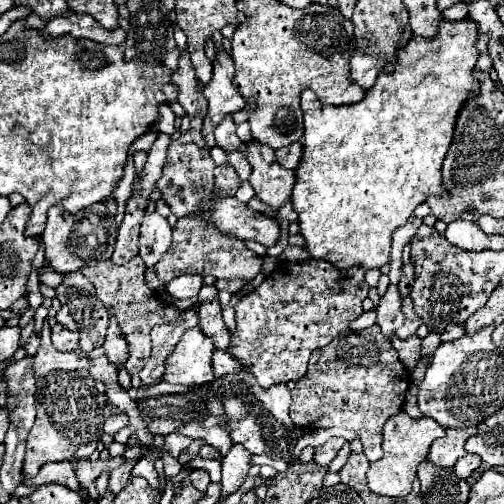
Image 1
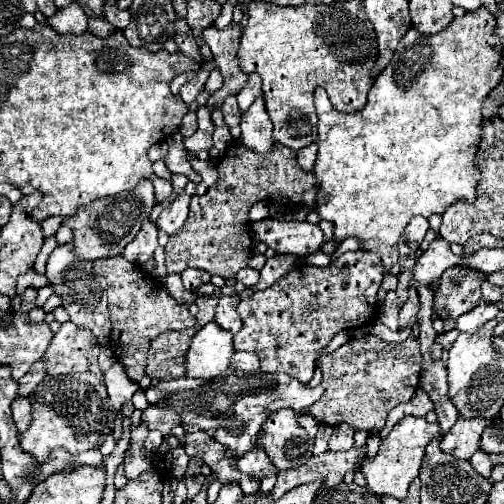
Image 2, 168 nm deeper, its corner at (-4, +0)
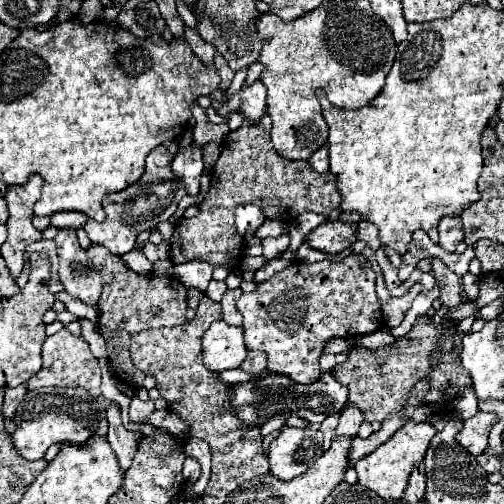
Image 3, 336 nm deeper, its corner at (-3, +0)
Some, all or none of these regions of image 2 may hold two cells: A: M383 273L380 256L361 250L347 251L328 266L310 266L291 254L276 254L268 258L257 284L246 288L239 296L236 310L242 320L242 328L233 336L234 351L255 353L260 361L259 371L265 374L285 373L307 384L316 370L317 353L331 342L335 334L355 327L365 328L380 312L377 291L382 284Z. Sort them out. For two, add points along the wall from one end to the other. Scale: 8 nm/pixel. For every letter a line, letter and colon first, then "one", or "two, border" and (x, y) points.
A: two, border (300, 261), (266, 288), (240, 299)

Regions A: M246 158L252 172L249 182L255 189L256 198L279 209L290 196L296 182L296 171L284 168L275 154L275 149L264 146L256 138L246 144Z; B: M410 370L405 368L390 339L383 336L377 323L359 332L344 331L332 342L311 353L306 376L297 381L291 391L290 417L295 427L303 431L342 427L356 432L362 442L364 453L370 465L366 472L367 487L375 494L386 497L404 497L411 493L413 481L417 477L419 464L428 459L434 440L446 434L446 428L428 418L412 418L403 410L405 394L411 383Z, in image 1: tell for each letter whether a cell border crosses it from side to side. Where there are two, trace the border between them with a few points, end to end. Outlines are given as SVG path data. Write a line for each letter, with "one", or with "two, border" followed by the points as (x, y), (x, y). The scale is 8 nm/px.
A: one
B: two, border (403, 410), (395, 413), (382, 426), (382, 456), (370, 463)

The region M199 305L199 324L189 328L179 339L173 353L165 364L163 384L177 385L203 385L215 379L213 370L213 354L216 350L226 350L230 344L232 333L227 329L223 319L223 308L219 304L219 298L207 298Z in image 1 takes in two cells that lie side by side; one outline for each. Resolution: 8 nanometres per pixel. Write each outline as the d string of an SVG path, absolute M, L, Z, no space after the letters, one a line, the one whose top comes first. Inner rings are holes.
M207 298L199 305L199 327L206 336L213 340L216 350L226 350L230 344L232 333L227 329L223 319L223 308L219 298Z
M199 325L189 328L166 361L163 384L192 386L210 383L215 379L214 352L216 345Z

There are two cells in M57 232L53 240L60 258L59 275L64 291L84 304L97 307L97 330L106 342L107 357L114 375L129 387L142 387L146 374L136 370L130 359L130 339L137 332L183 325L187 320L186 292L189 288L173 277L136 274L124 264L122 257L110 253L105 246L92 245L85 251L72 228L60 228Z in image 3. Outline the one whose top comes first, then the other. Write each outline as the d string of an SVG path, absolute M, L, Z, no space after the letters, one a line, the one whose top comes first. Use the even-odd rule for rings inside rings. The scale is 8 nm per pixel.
M66 227L57 232L53 240L60 258L59 275L64 291L84 304L97 307L102 285L100 272L89 263L87 251L78 243L76 230Z
M92 245L87 250L91 266L102 277L101 294L97 310L99 318L97 330L107 345L107 357L112 371L121 383L138 389L143 386L146 374L134 367L130 359L130 339L135 333L163 327L180 326L186 322L188 287L173 277L154 276L154 274L136 274L124 264L122 257L110 253L102 245Z

